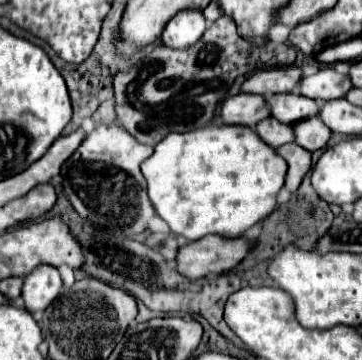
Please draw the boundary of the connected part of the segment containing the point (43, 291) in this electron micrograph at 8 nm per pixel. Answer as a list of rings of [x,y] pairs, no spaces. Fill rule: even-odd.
[[[39,265],[31,275],[25,277],[25,283],[23,283],[21,297],[25,299],[25,309],[29,313],[43,311],[59,297],[61,287],[63,287],[63,281],[59,271],[55,267]]]

